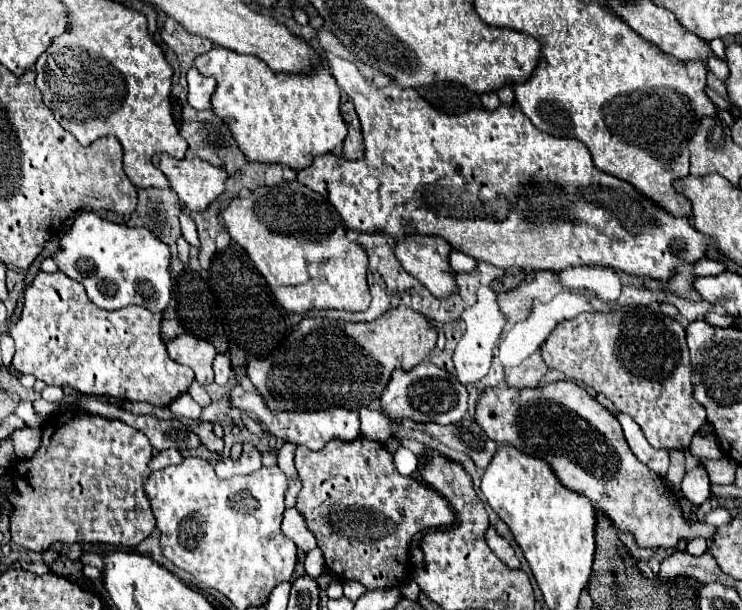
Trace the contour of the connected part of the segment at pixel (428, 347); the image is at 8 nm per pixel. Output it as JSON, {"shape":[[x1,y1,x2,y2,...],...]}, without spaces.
{"shape":[[394,308,374,322,346,322,330,318,302,318,294,332,288,336,286,344,278,348,272,356,264,360,250,360,248,378,256,390,264,396,270,410,326,410,326,408,346,408,358,410,360,406,374,406,376,400,386,390,392,370,410,370,424,362,434,350,438,332,434,322,410,308]]}

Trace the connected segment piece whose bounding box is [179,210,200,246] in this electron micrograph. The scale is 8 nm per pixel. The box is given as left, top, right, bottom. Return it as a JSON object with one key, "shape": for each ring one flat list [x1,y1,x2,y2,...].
{"shape":[[184,210,180,213,179,221,183,238,190,244,200,246,197,227]]}

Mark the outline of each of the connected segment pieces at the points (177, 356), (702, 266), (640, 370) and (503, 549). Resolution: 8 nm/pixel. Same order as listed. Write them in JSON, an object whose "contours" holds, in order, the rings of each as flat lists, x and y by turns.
{"contours":[[[180,334,172,340,166,340,164,344,166,344,168,354,176,362,186,364,194,370,196,380,200,384,210,384,214,380,212,360,216,356,216,348,210,342,200,340,196,336,190,336,190,334]],[[704,258,704,260,700,260,698,264,694,264,694,272,696,272,698,276,718,276,718,274,726,272,726,268,724,268,724,264,718,262,718,260,708,260,708,258]],[[618,308,612,314,580,314,574,320,560,324,548,336,546,344,542,346,542,358,552,370,560,370,566,374,566,378,582,382,610,398,618,412,634,418,654,448,686,452,694,434,706,420,704,408,692,396,686,332,676,320,664,316,662,312,654,312,650,308]],[[490,526,490,528,486,530,486,542,490,544,490,548,492,548,496,556,498,556,502,562,508,564,509,568,520,568,520,562,518,562,518,558,516,558,514,548,512,548,502,536,496,534,494,526]]]}

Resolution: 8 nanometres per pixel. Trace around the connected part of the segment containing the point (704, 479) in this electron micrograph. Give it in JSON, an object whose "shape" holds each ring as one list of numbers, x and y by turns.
{"shape":[[702,464,686,472,684,482,682,482,682,496,688,498,696,506,700,506,704,500,710,498,710,478]]}

